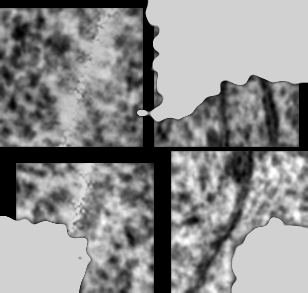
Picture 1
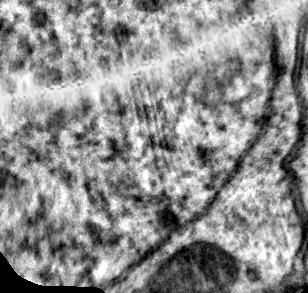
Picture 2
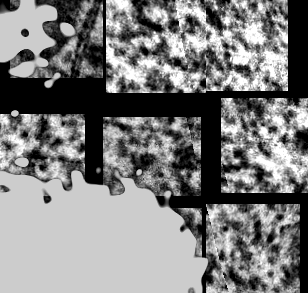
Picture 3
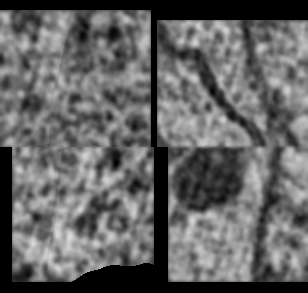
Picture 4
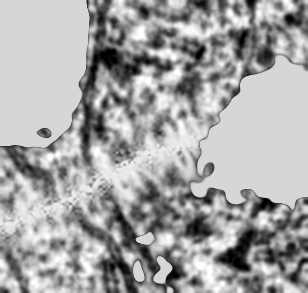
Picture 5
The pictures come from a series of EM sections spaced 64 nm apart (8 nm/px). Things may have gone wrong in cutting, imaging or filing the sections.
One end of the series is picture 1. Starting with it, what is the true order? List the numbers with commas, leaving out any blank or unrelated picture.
1, 4, 5, 2, 3

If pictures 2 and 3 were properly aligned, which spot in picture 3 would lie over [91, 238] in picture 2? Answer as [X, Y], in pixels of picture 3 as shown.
[149, 19]

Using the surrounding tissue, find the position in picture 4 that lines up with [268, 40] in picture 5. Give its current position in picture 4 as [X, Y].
[113, 20]

